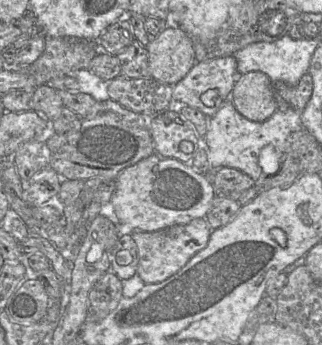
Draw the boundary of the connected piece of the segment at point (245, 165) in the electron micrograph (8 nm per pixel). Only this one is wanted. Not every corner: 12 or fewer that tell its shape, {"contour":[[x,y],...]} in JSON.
{"contour":[[229,99],[209,118],[209,171],[232,167],[256,181],[262,149],[282,164],[301,112],[277,110],[264,122]]}

